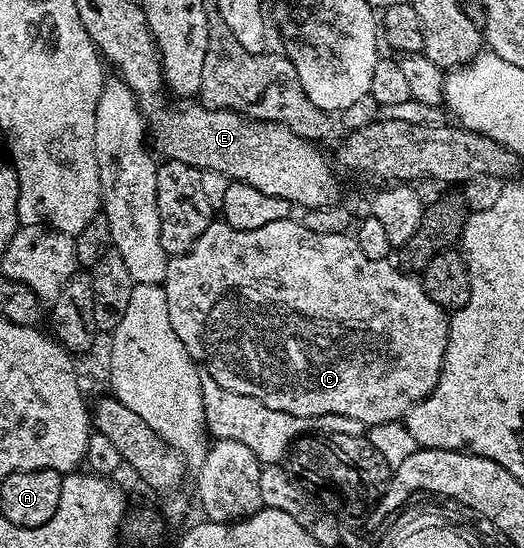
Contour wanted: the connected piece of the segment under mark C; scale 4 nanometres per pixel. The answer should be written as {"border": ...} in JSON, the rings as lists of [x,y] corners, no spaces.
{"border":[[[288,217],[281,221],[269,221],[269,225],[261,225],[261,229],[233,229],[228,223],[222,221],[212,221],[205,229],[205,233],[201,233],[201,237],[197,238],[195,244],[192,245],[183,255],[177,255],[167,260],[167,272],[161,284],[167,304],[169,305],[169,322],[173,325],[173,333],[177,333],[177,337],[181,337],[181,345],[185,345],[185,349],[199,364],[200,368],[209,377],[213,377],[213,381],[217,381],[217,385],[221,385],[225,389],[229,389],[233,393],[241,393],[245,397],[257,397],[257,401],[261,401],[261,405],[265,405],[269,409],[277,409],[281,413],[293,413],[297,417],[313,417],[314,415],[344,415],[345,417],[353,417],[357,421],[361,421],[367,427],[376,427],[382,423],[394,423],[402,420],[407,414],[407,410],[411,408],[413,403],[419,403],[422,399],[426,399],[427,394],[438,385],[439,374],[443,368],[443,358],[447,349],[447,328],[449,326],[448,312],[437,306],[425,293],[422,282],[414,274],[408,273],[400,269],[394,262],[387,259],[370,259],[365,257],[365,253],[361,253],[361,249],[357,245],[357,241],[350,234],[342,235],[326,235],[325,233],[313,233],[307,229],[302,221],[296,221],[294,218]]]}

